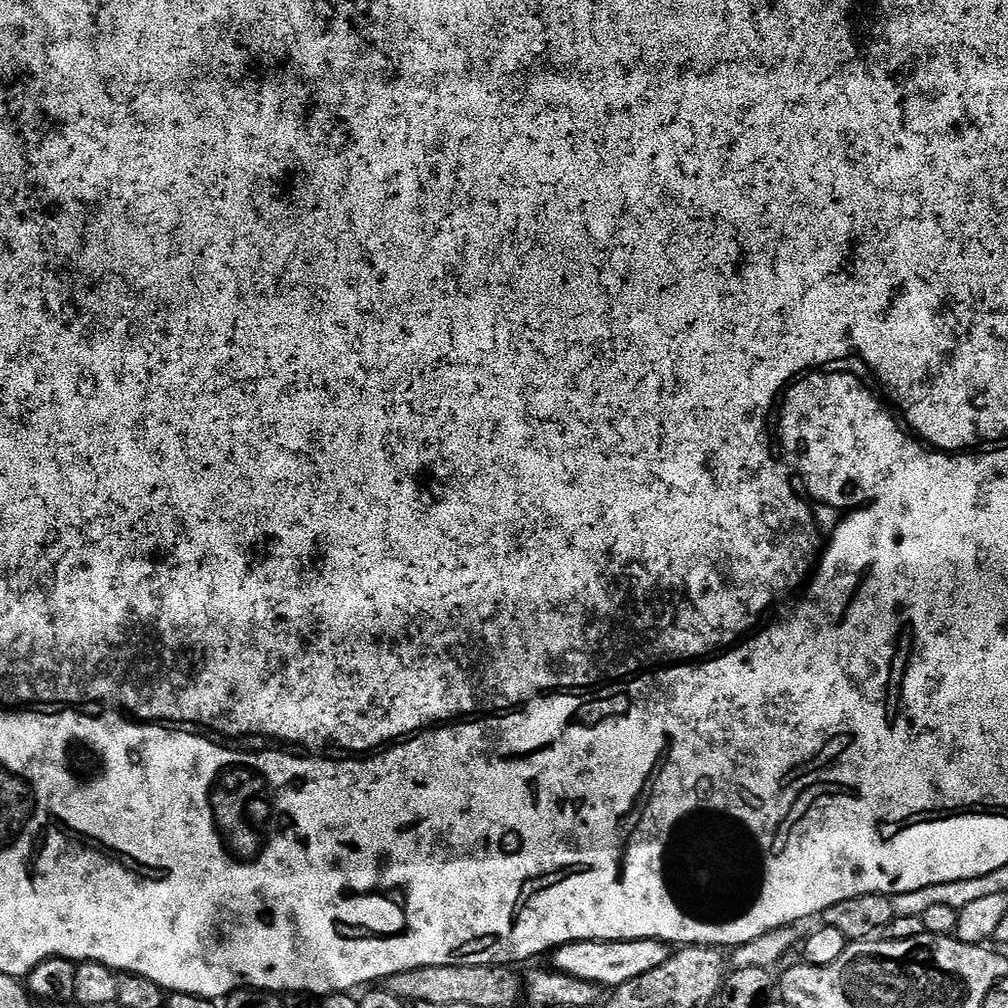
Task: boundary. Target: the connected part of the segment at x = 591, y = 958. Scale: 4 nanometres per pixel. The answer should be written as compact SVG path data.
M579 940L560 945L551 953L550 959L555 971L570 978L582 978L582 982L590 982L604 990L615 990L662 966L672 954L673 949L663 940Z

